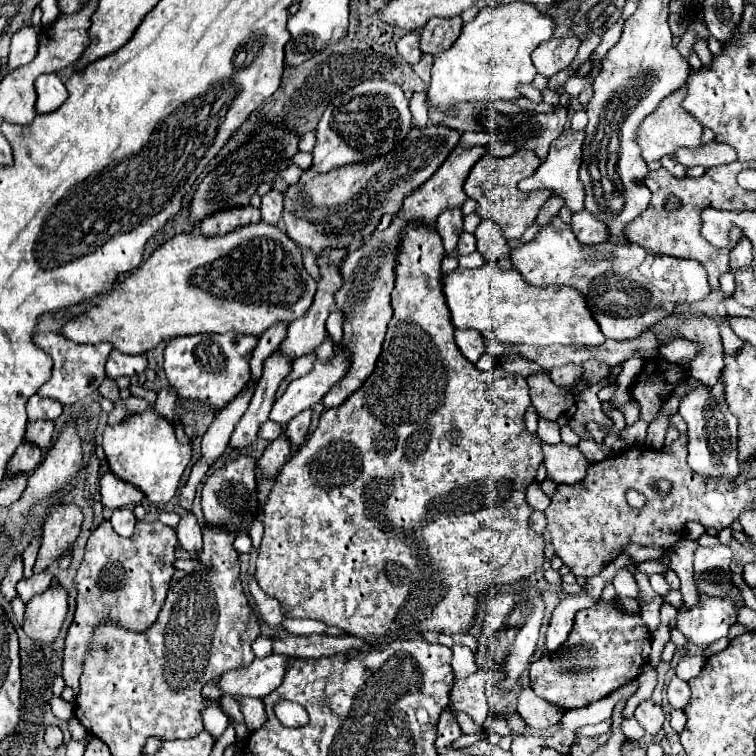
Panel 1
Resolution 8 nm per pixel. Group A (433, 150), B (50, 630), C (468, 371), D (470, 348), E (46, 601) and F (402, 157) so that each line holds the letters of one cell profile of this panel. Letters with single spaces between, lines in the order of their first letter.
A F
B E
C
D

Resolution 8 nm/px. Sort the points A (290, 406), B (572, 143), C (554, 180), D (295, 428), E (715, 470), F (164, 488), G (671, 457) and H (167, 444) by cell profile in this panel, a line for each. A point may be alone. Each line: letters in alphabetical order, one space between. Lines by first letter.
A
B C
D
E
F H
G

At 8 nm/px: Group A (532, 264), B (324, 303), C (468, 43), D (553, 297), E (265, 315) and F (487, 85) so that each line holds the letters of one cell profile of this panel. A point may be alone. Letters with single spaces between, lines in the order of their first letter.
A
B
C F
D
E

